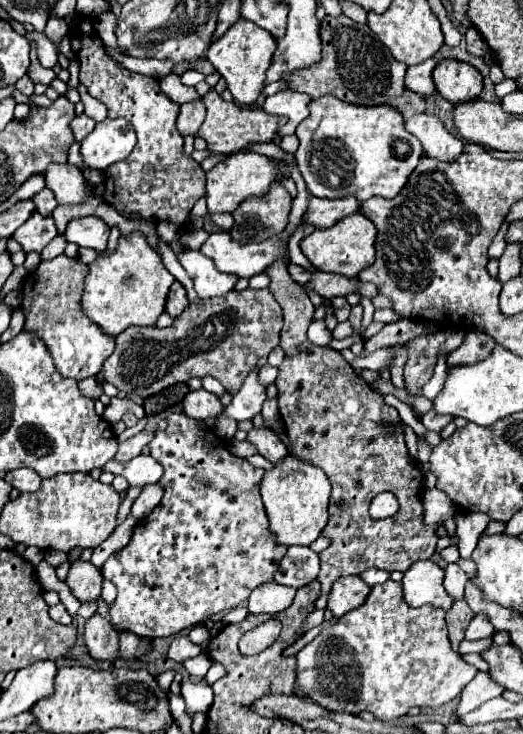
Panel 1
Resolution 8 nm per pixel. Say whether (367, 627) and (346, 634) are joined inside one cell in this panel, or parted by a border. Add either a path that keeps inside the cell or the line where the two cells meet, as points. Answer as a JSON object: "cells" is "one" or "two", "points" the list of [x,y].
{"cells":"one","points":[[356,628]]}

